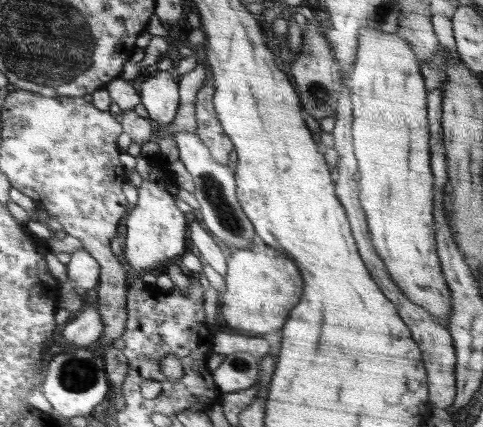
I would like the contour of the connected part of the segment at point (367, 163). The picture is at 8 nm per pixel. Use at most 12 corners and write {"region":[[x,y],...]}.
{"region":[[399,34],[349,72],[359,202],[405,298],[441,324],[427,89]]}

